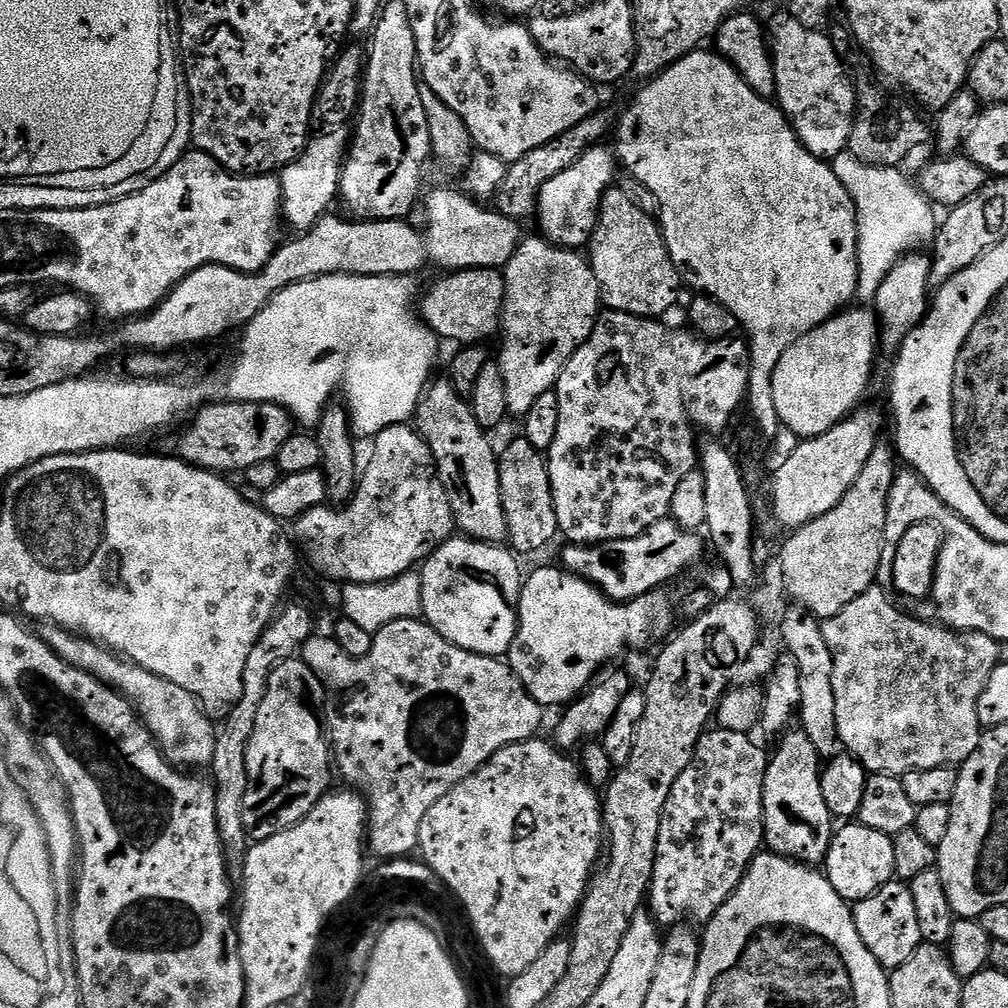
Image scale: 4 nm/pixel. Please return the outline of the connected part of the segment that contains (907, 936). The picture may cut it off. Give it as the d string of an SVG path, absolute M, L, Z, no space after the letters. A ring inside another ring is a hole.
M889 882L872 896L857 903L854 908L858 934L862 942L874 954L874 958L886 970L902 966L910 954L921 944L918 930L918 913L914 910L914 894L911 887L904 882Z

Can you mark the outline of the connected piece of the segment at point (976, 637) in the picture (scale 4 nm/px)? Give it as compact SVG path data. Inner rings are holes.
M873 586L866 590L846 610L834 614L834 618L823 621L822 627L826 646L830 648L830 658L834 662L832 671L832 685L834 686L834 718L838 718L838 734L841 745L846 749L847 755L856 757L869 773L888 772L892 776L905 776L910 770L934 770L938 766L947 768L959 766L978 750L982 729L978 722L978 698L990 678L990 674L996 669L996 665L1001 663L1000 644L991 640L986 634L981 632L958 632L950 628L943 627L935 622L919 620L917 616L910 616L901 610L895 603L890 601L889 593L879 586Z

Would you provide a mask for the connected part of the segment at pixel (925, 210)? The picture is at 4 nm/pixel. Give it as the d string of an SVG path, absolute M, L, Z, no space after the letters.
M847 150L839 152L830 163L834 174L838 174L838 182L842 182L842 186L846 186L846 190L854 202L856 225L858 226L858 254L856 255L858 282L856 283L855 299L861 305L868 306L875 301L878 286L882 286L886 274L900 261L901 256L923 249L935 240L938 227L938 216L936 220L937 209L913 181L911 184L903 176L903 171L900 168L866 166L866 162L858 162L858 158L854 158L851 152Z

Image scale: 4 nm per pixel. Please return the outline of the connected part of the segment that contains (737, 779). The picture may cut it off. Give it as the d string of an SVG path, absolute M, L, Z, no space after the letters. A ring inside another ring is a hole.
M712 728L700 736L690 766L679 775L678 782L666 798L662 822L658 826L658 846L652 878L648 882L646 908L661 929L680 926L689 916L707 922L734 894L752 859L760 855L764 843L764 782L768 769L765 752L745 732Z

